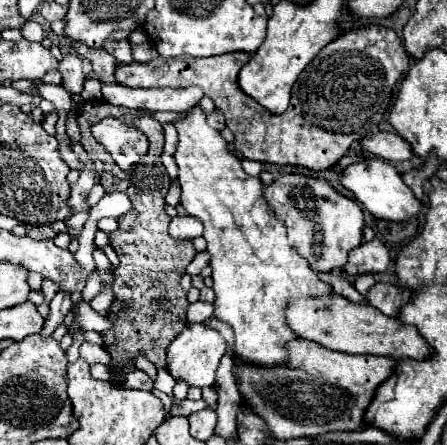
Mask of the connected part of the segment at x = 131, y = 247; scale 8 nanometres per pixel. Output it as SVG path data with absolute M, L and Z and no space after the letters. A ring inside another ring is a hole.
M98 100L92 112L84 112L84 108L80 108L80 118L78 118L80 134L82 134L80 144L84 148L100 148L90 128L100 118L108 118L112 114L116 114L116 118L124 120L128 126L134 126L140 132L144 132L150 140L150 154L152 154L148 156L150 160L146 160L144 164L138 164L130 172L124 172L116 168L116 164L106 162L106 168L102 174L102 186L106 192L128 192L132 202L132 208L128 210L128 214L118 218L118 230L110 234L110 246L116 250L120 258L120 264L112 268L114 282L110 288L114 292L114 300L124 302L124 308L120 312L106 314L112 328L102 332L102 346L114 362L110 370L118 376L118 380L112 382L112 386L124 388L124 378L126 374L136 370L134 360L138 356L146 356L154 366L166 364L168 344L176 338L176 334L180 334L186 328L188 300L186 300L184 288L180 286L180 278L186 266L196 256L196 250L192 240L176 240L168 232L170 216L164 212L164 196L170 186L170 176L166 174L164 166L156 158L162 154L162 148L164 148L164 130L158 120L154 120L152 116L138 116L136 110L130 110L130 108L116 106L106 100ZM162 292L168 298L168 302L164 306L154 306L152 300L156 300Z

